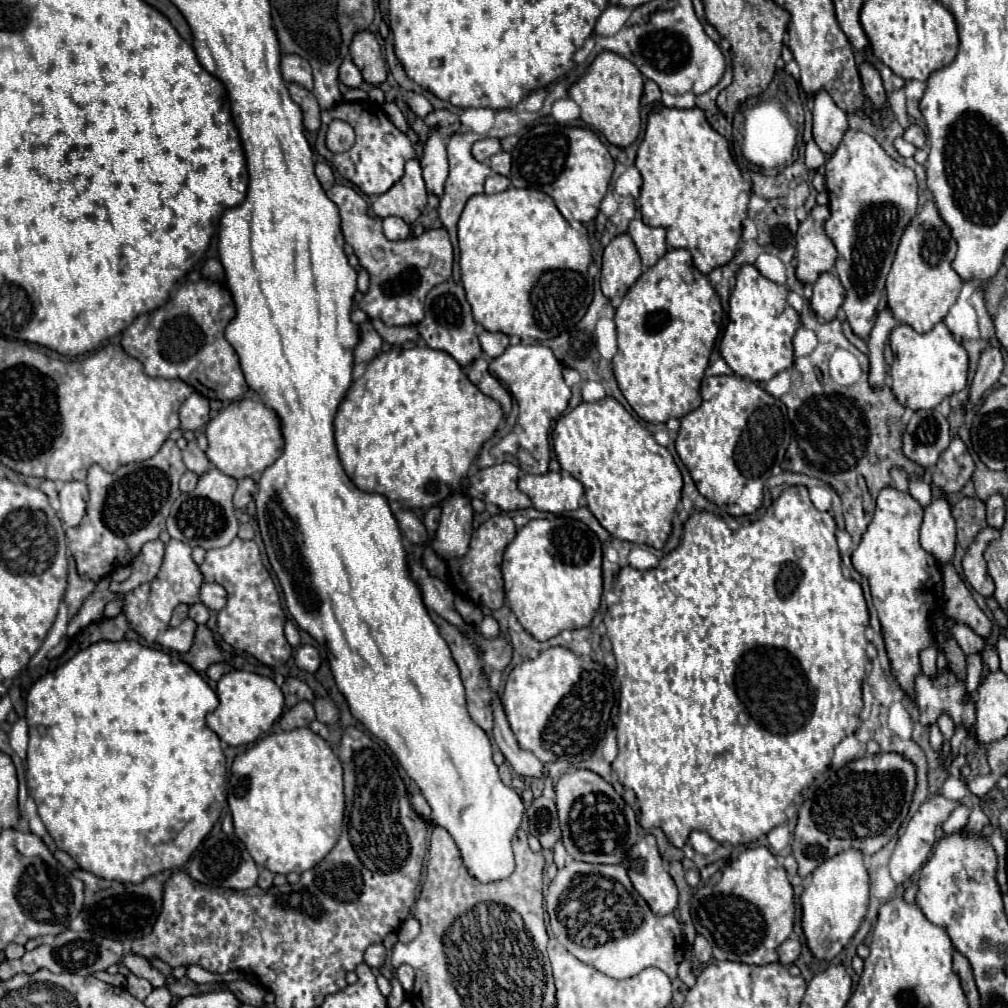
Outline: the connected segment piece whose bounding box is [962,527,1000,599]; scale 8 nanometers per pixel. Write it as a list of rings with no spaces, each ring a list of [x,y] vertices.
[[[992,527],[982,529],[976,535],[974,543],[968,547],[968,551],[964,555],[964,561],[962,561],[962,569],[964,569],[966,579],[970,581],[970,585],[974,587],[974,591],[978,591],[986,599],[994,595],[994,581],[988,577],[988,571],[986,571],[984,549],[996,537],[1000,537],[1000,531],[998,529],[992,529]]]

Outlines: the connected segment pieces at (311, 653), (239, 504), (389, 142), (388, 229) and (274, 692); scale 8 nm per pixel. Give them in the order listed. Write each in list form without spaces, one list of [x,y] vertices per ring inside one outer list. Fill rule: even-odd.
[[[300,645],[296,649],[296,655],[294,655],[294,661],[300,669],[308,671],[308,673],[314,673],[318,667],[320,667],[320,653],[316,647],[312,645]]]
[[[250,477],[242,479],[242,481],[238,483],[236,493],[234,493],[234,507],[236,507],[236,509],[246,509],[246,505],[248,505],[250,499],[252,499],[252,493],[254,493],[254,481],[252,481]]]
[[[366,99],[366,101],[342,101],[334,109],[322,111],[322,127],[318,131],[316,149],[328,163],[332,163],[338,169],[338,173],[344,179],[358,185],[360,191],[364,191],[366,195],[386,193],[404,175],[404,163],[408,159],[416,157],[410,139],[402,131],[398,131],[390,123],[384,109],[376,101],[370,101],[370,99]],[[332,119],[342,119],[342,121],[350,123],[352,129],[356,131],[356,143],[344,153],[332,153],[324,143],[326,129],[328,129]]]
[[[386,217],[384,219],[384,235],[392,241],[408,239],[412,235],[412,227],[400,217]]]
[[[232,669],[224,673],[216,685],[216,693],[220,705],[216,711],[206,715],[206,723],[222,741],[232,747],[252,743],[264,733],[268,733],[284,709],[284,695],[280,687],[270,677],[262,677],[248,671]]]

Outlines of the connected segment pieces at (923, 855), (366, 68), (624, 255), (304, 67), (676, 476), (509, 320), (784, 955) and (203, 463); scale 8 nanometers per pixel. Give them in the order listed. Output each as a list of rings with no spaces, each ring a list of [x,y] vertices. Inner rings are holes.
[[[936,793],[936,795],[930,795],[922,805],[920,809],[914,813],[914,817],[908,821],[906,825],[906,831],[904,835],[898,839],[896,843],[896,849],[892,853],[892,859],[890,859],[890,873],[892,873],[892,879],[896,881],[898,887],[902,887],[920,867],[922,863],[928,859],[932,847],[934,847],[934,841],[936,841],[936,827],[942,825],[950,813],[960,805],[962,801],[952,801],[952,799],[946,799],[942,793]]]
[[[360,31],[354,35],[350,45],[350,57],[360,69],[362,77],[370,85],[380,85],[386,81],[386,63],[382,59],[382,49],[370,31]]]
[[[628,233],[618,235],[604,249],[602,257],[602,293],[606,297],[624,297],[632,283],[640,277],[642,263],[636,245]]]
[[[282,55],[280,69],[286,83],[294,81],[294,83],[304,85],[308,91],[312,89],[312,69],[308,61],[304,61],[300,55]]]
[[[616,399],[580,403],[562,415],[552,431],[552,443],[560,467],[584,485],[588,509],[612,537],[664,547],[682,493],[682,475],[670,451],[658,445]]]
[[[508,187],[502,193],[470,197],[458,221],[458,245],[466,299],[472,305],[474,321],[486,331],[500,331],[520,339],[552,339],[574,329],[592,301],[592,279],[588,275],[588,265],[592,261],[589,240],[572,229],[554,201],[538,189]]]
[[[788,939],[784,945],[780,945],[780,963],[782,965],[792,965],[802,951],[802,943],[798,939]]]
[[[190,441],[182,453],[184,453],[184,465],[188,467],[188,471],[194,471],[196,475],[204,475],[210,469],[210,461],[206,453],[200,451],[194,441]]]

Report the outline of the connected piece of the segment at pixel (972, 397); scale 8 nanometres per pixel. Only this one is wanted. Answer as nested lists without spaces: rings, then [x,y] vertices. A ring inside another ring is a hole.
[[[988,347],[980,357],[978,371],[976,371],[976,377],[972,381],[970,395],[968,395],[968,407],[974,407],[980,401],[982,393],[998,381],[1002,367],[1004,367],[1004,359],[1002,359],[1000,347]]]

